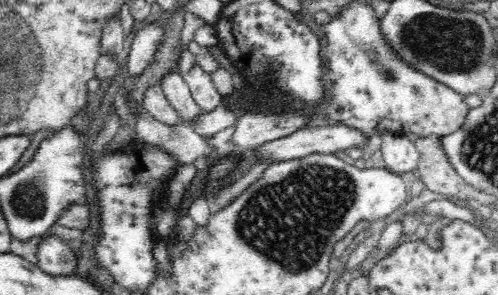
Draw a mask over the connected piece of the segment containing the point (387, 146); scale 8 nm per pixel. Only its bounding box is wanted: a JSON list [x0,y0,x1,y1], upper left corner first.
[379,134,419,173]

